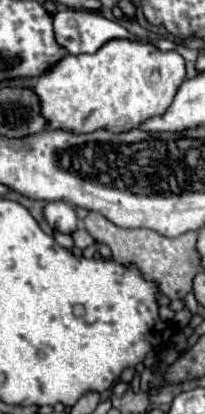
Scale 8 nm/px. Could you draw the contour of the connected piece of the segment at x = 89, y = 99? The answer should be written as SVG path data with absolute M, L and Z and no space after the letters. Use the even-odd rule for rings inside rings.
M111 40L95 54L65 56L45 76L39 76L33 92L41 104L47 128L89 134L95 130L129 132L145 120L161 116L185 80L185 62L177 52L161 52L133 40ZM159 68L159 84L149 84L151 70Z

